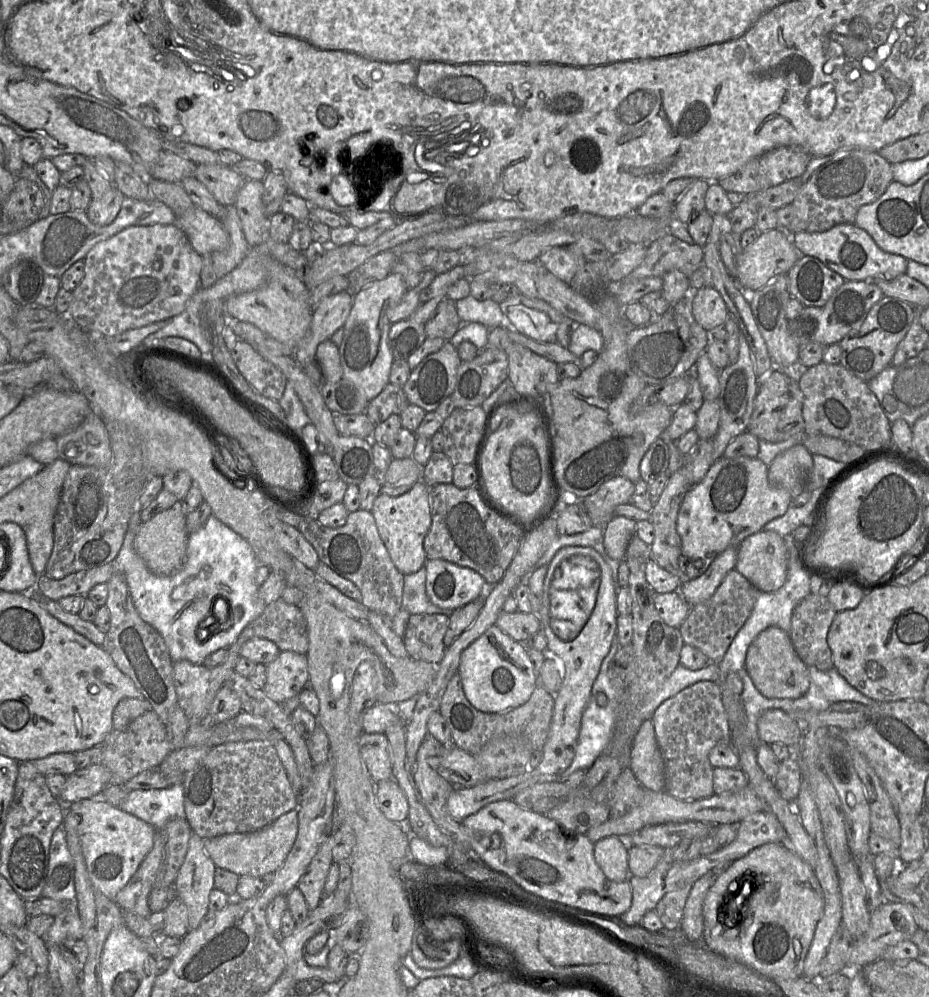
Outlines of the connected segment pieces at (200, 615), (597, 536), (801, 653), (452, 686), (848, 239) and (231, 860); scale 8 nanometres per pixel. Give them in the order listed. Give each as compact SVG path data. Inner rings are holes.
M136 510L129 522L121 550L111 564L114 570L124 574L136 610L163 637L172 662L188 660L193 664L203 664L211 653L219 649L228 650L244 628L259 617L267 606L255 583L255 573L260 563L249 542L212 514L200 529L189 534L182 566L168 575L155 574L148 569L134 546L141 523Z
M592 526L589 530L574 535L559 534L549 545L542 557L537 561L536 568L547 565L561 548L568 546L593 548L610 567L611 576L616 591L620 589L617 585L617 576L620 561L614 560L607 555L603 546L603 528Z
M810 593L794 608L791 617L789 637L796 654L807 666L820 671L833 668L831 650L827 643L827 634L837 612L826 596Z
M456 673L442 696L438 712L451 732L452 745L474 755L489 779L504 779L525 773L533 752L542 751L550 729L555 694L538 685L524 704L503 713L477 710L466 698Z
M854 223L838 224L824 232L798 232L790 235L802 255L819 259L846 281L892 279L906 274L908 260L905 257L883 251L865 230Z
M292 809L260 830L206 838L204 849L216 867L230 870L239 876L261 876L274 873L283 864L295 842L297 832L298 810Z

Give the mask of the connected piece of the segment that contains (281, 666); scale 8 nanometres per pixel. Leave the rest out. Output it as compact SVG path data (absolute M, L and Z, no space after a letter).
M280 651L279 655L266 665L266 682L262 690L276 703L284 703L308 686L309 672L306 654Z

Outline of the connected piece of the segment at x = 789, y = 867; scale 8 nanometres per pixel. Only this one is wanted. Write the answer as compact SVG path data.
M767 843L733 861L710 887L703 903L701 941L705 940L715 953L722 953L729 959L743 963L773 981L795 979L803 976L804 962L815 928L823 915L824 905L824 892L814 868L784 843Z

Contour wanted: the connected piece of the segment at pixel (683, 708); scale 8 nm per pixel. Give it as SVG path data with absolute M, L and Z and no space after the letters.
M697 682L662 703L654 712L655 738L661 751L665 771L665 791L678 800L696 801L714 794L713 770L709 761L710 751L718 745L731 743L731 732L721 701L721 690L717 682Z

